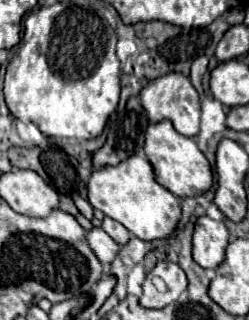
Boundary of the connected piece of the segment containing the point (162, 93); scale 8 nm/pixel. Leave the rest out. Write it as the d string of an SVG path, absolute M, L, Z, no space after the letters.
M180 72L158 76L154 80L148 80L138 96L140 96L140 104L144 106L150 122L170 120L174 124L174 128L182 136L196 136L198 134L198 126L200 126L200 98L198 98L198 92L194 90L194 86L190 84L188 76L184 76Z

